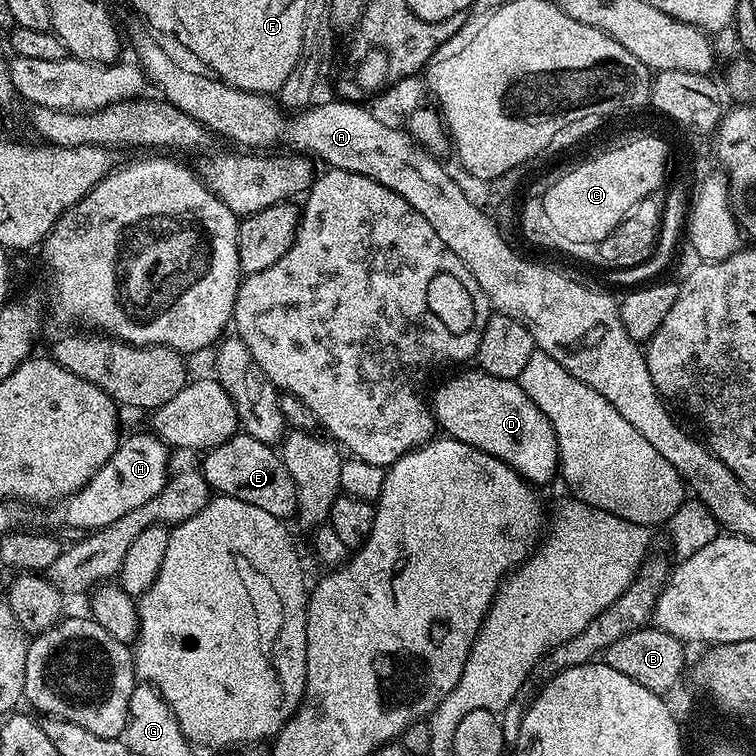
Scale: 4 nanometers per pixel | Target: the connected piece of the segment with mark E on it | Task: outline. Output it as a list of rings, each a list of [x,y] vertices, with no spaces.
[[[237,434],[216,448],[207,449],[202,459],[202,471],[213,493],[238,498],[238,502],[250,502],[250,506],[258,506],[266,510],[266,514],[274,514],[274,518],[285,522],[297,515],[295,484],[273,445]]]

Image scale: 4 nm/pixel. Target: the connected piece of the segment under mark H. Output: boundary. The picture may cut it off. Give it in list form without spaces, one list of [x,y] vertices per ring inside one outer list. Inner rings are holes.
[[[140,432],[137,436],[125,435],[106,462],[106,466],[98,469],[88,479],[86,486],[79,488],[73,496],[55,501],[47,509],[49,522],[65,524],[68,528],[95,530],[102,526],[110,526],[110,522],[122,518],[122,514],[150,502],[150,498],[154,498],[154,494],[162,490],[169,478],[170,449],[159,436],[145,432]]]

